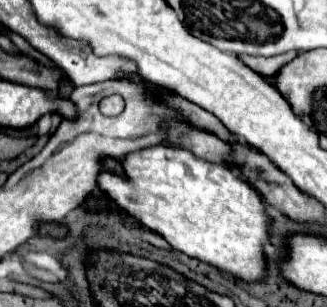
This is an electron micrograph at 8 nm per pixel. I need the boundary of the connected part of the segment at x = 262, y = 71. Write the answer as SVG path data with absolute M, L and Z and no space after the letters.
M282 53L278 57L250 57L250 55L238 55L250 69L254 69L262 77L274 77L274 73L286 63L292 61L294 53Z

